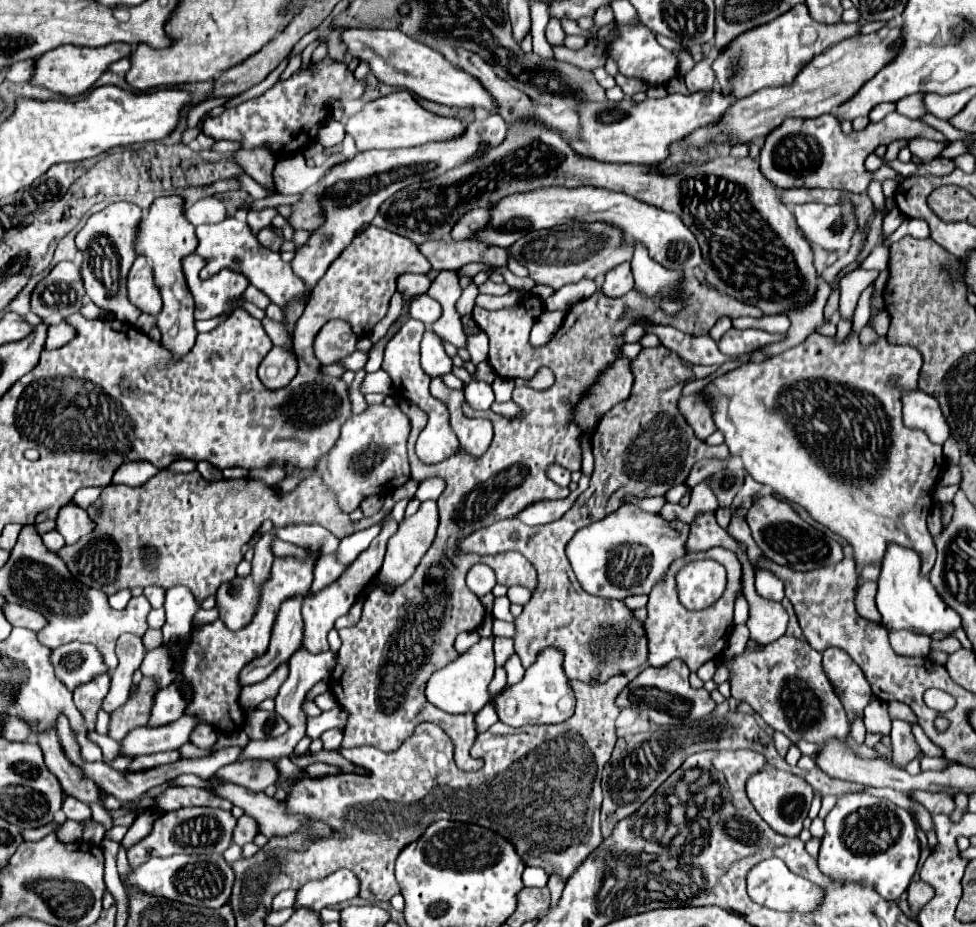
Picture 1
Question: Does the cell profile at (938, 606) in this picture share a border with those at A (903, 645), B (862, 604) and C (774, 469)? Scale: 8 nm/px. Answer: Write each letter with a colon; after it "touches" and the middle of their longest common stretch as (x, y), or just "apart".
A: touches (910, 631)
B: touches (876, 603)
C: touches (909, 548)

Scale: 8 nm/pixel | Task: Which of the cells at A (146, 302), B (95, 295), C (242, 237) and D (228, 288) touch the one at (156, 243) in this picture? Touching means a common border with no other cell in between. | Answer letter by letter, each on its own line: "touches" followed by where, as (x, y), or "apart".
A: touches (154, 281)
B: touches (137, 233)
C: touches (197, 240)
D: touches (187, 283)

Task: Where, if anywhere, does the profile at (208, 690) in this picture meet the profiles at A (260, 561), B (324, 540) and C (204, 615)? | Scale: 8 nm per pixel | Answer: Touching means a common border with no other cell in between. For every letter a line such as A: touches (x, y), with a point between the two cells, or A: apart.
A: touches (257, 605)
B: touches (312, 552)
C: touches (205, 623)

